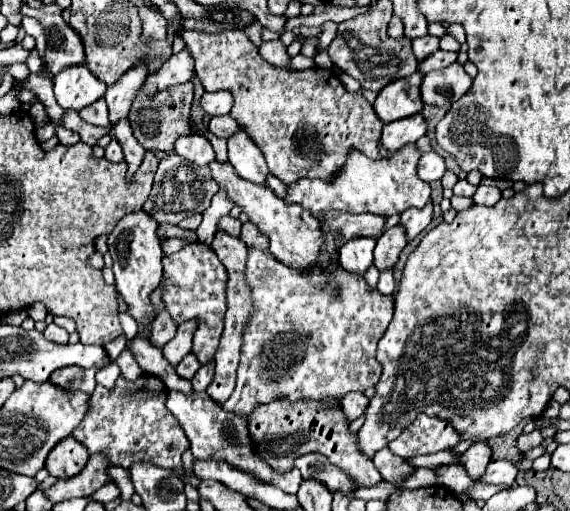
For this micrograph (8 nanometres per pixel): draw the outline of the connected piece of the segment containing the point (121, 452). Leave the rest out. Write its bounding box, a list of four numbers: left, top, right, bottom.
[73,374,199,488]

